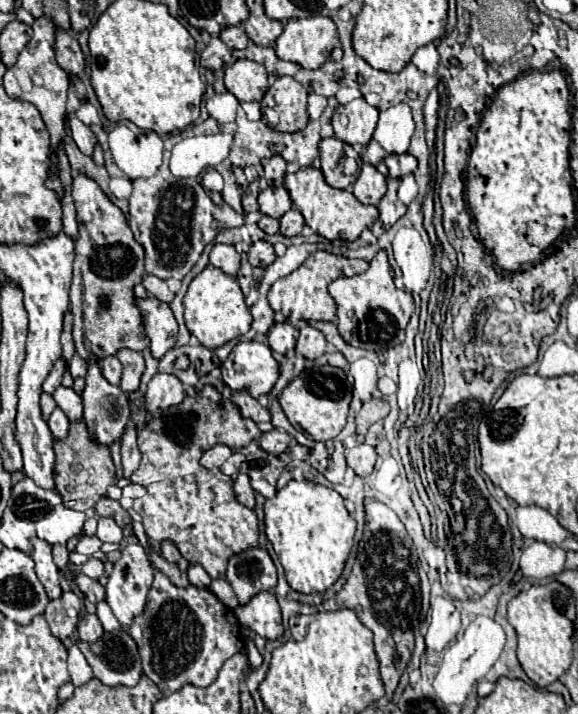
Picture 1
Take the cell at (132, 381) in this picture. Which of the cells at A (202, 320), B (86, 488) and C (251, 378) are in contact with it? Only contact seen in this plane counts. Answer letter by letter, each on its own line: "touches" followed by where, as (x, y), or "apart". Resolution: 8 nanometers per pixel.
A: apart
B: apart
C: apart

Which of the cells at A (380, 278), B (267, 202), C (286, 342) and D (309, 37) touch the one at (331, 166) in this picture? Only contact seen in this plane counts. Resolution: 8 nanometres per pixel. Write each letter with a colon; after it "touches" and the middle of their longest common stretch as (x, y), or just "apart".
A: apart
B: apart
C: apart
D: apart

